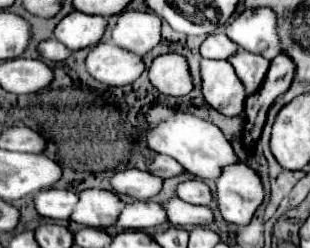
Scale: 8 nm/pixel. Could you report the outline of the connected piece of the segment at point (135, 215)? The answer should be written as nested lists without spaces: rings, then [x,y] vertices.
[[[136,199],[132,203],[124,203],[124,209],[116,219],[116,227],[122,227],[122,229],[150,229],[164,223],[168,223],[166,213],[152,199],[146,199],[146,201]]]

